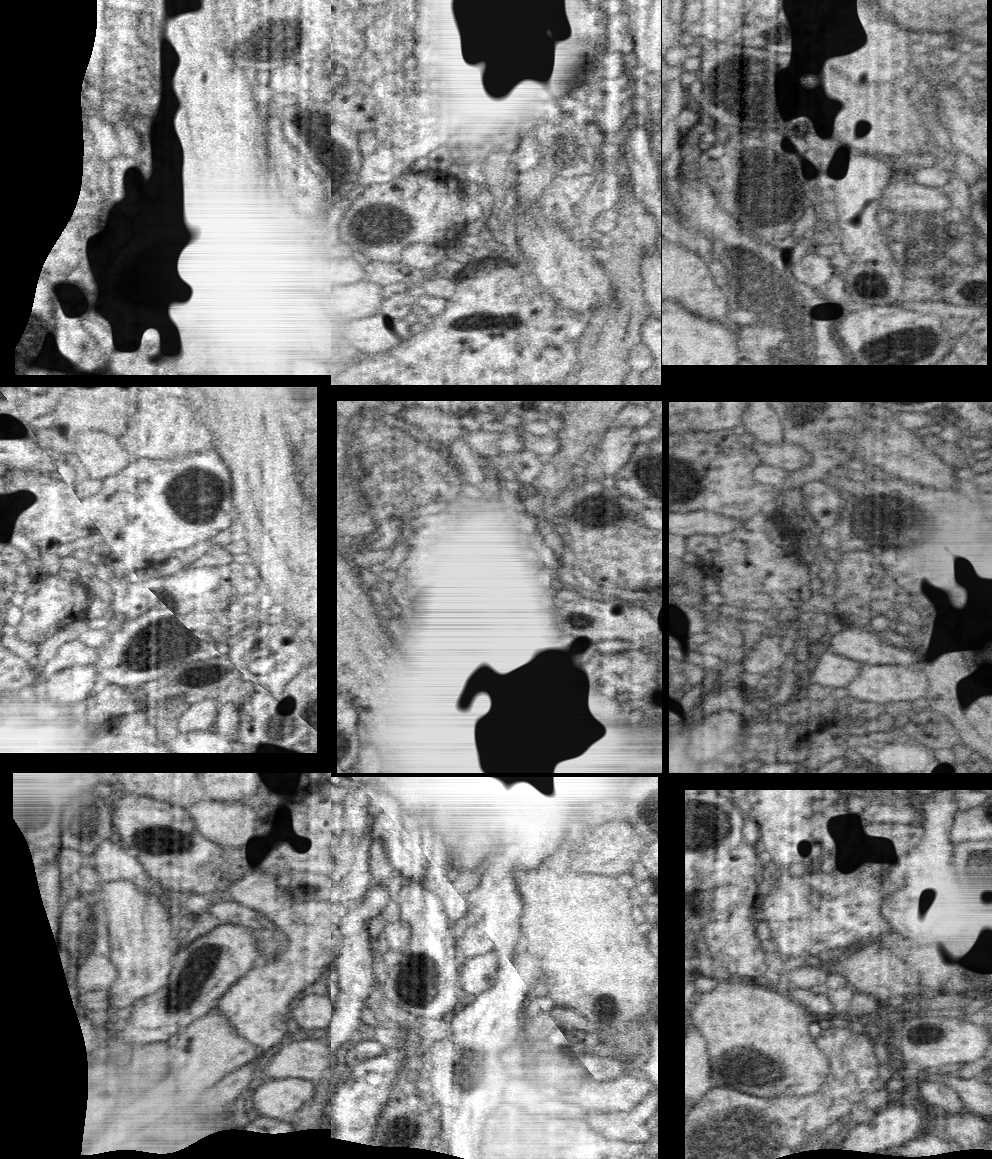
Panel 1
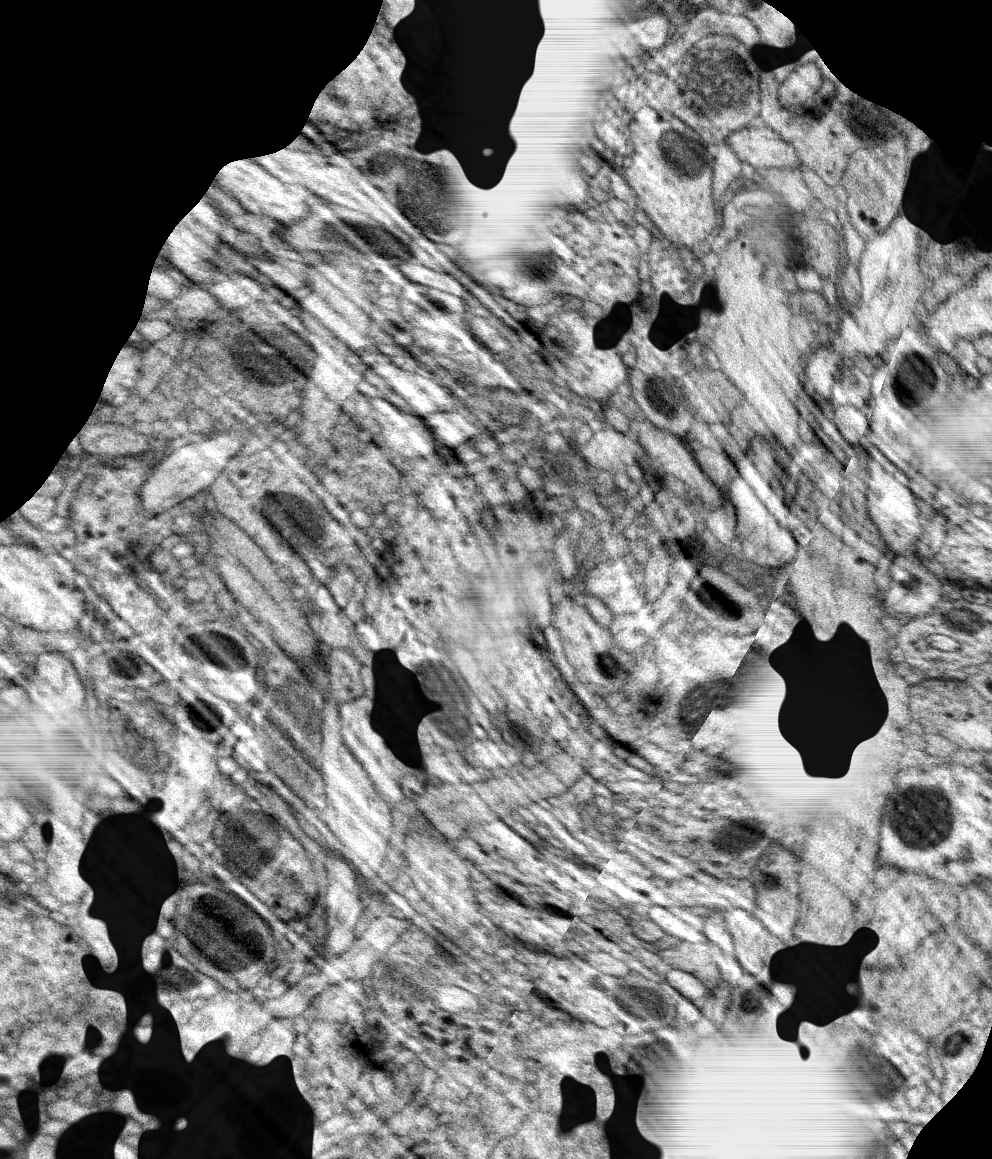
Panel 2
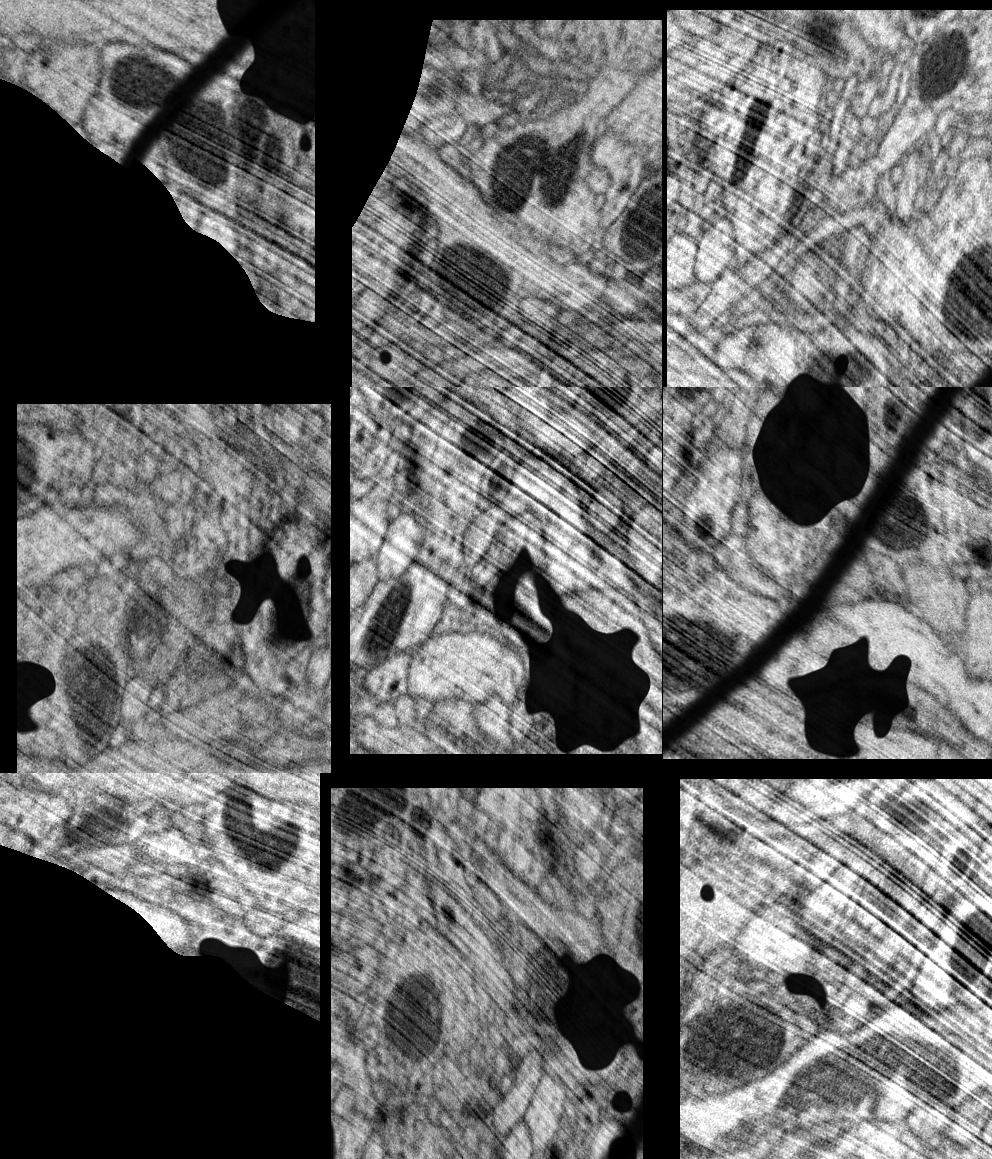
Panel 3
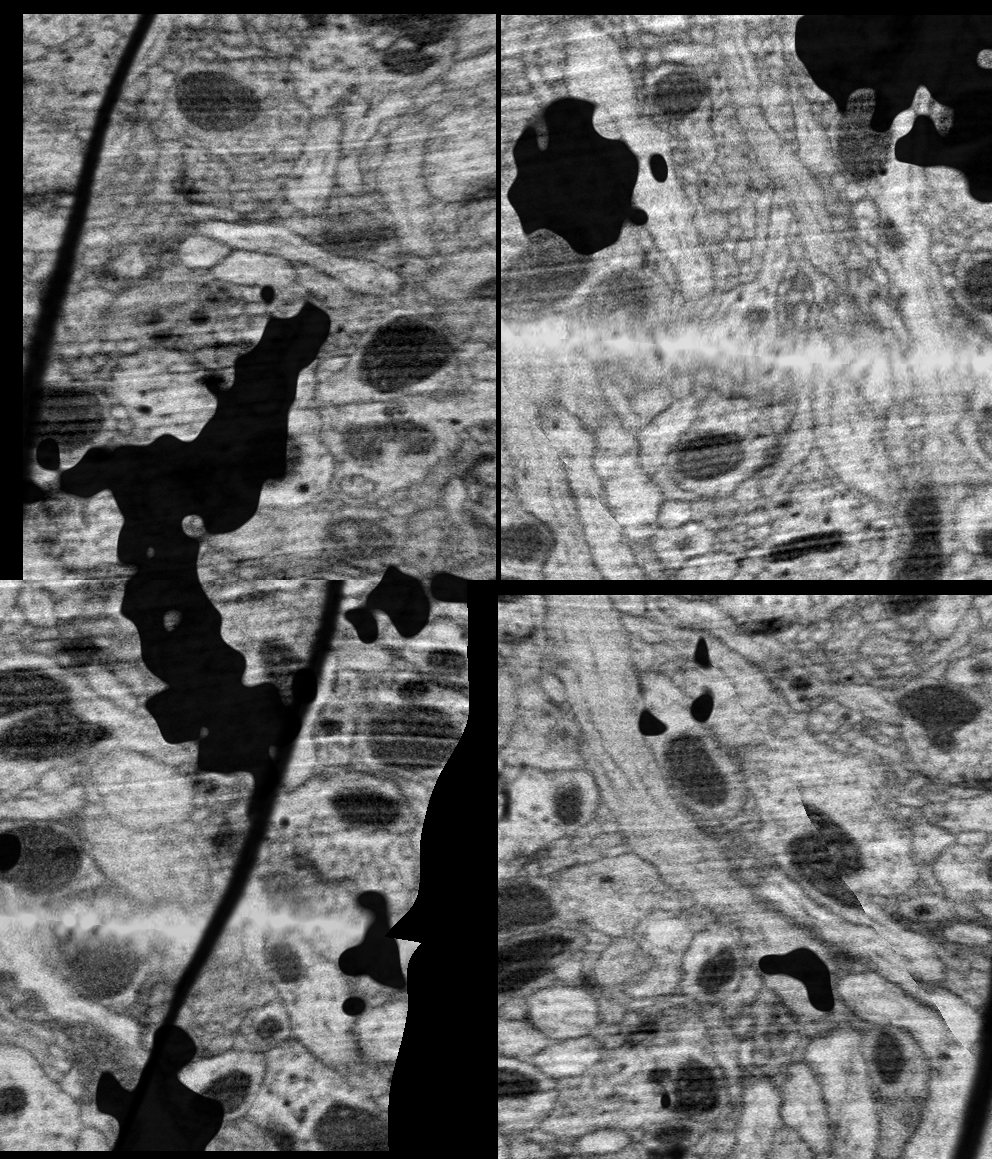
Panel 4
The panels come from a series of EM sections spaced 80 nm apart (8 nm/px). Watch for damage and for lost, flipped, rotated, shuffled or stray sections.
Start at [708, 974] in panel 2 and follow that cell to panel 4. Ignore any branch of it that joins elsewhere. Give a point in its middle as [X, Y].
[674, 549]

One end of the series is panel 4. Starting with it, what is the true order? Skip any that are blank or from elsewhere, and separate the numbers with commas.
4, 3, 1, 2

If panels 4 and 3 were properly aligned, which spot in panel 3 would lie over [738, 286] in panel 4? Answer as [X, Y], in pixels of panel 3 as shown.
[200, 473]

